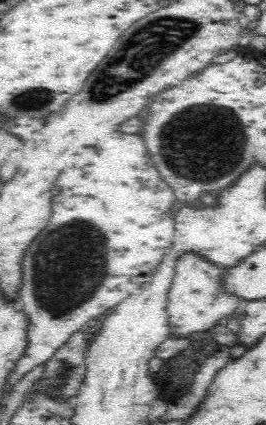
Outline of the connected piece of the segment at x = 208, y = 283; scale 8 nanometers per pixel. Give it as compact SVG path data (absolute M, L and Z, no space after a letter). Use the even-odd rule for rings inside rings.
M187 252L175 260L173 266L173 282L167 290L167 306L165 306L165 321L167 321L167 338L189 337L192 332L209 331L217 325L219 319L236 316L239 298L229 298L229 294L221 294L217 286L213 286L213 278L217 278L217 270L221 270L215 262L199 256L197 252Z

